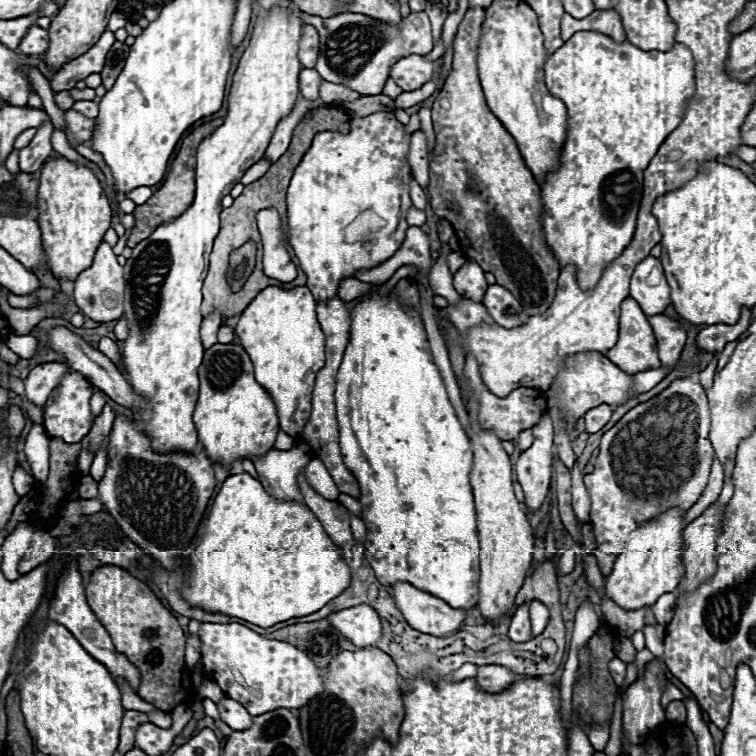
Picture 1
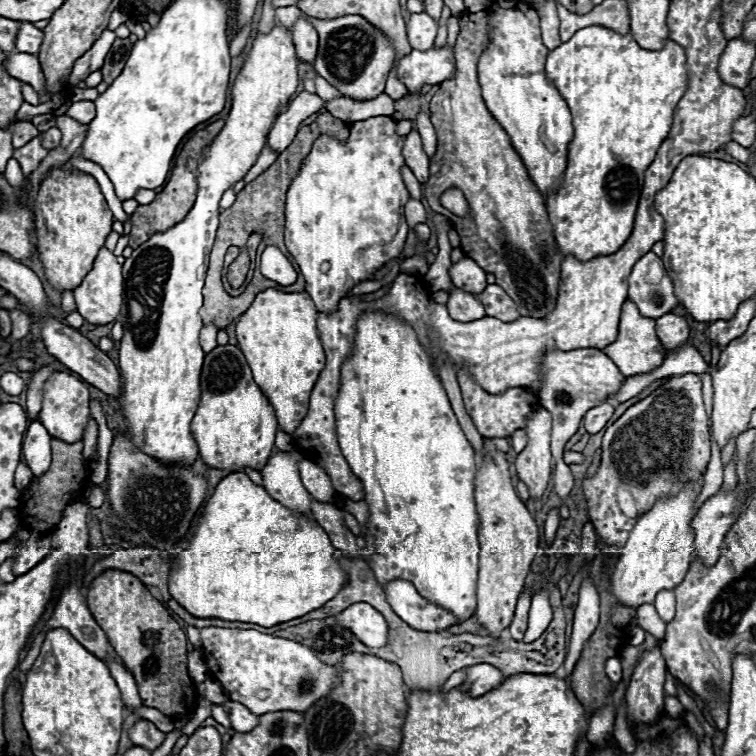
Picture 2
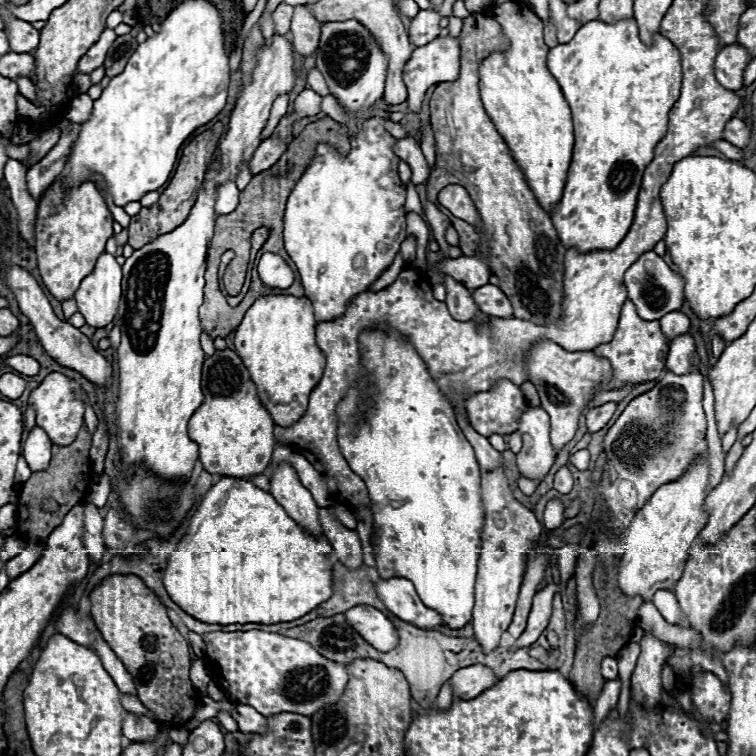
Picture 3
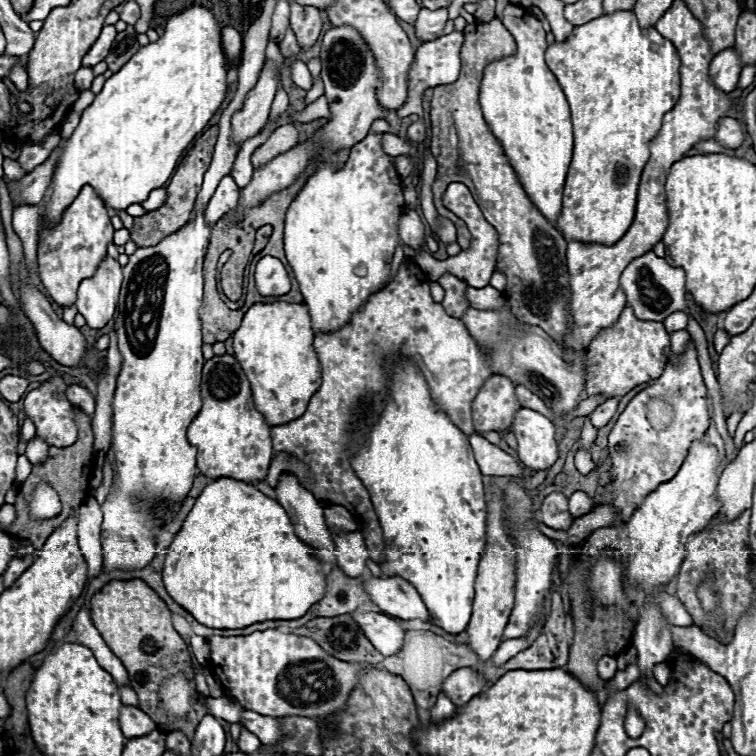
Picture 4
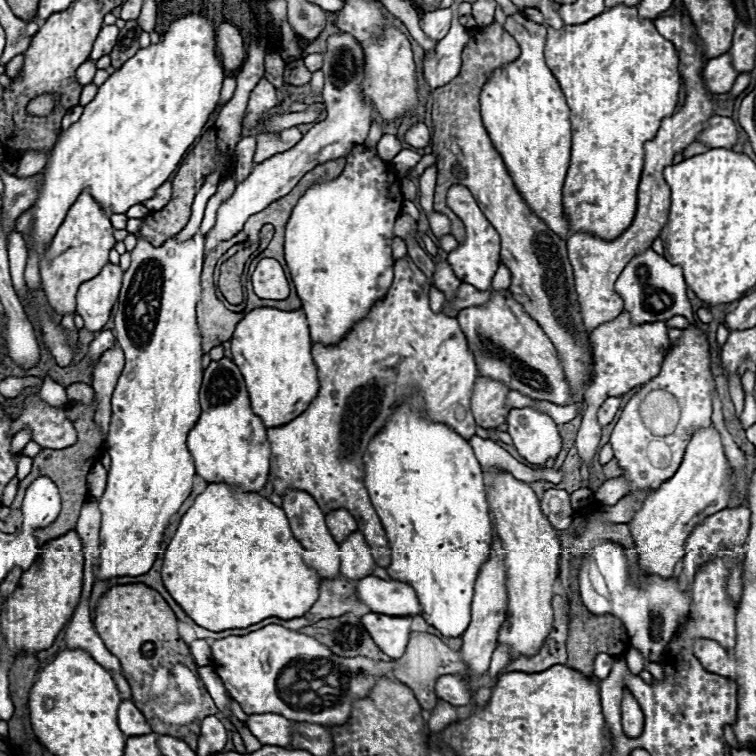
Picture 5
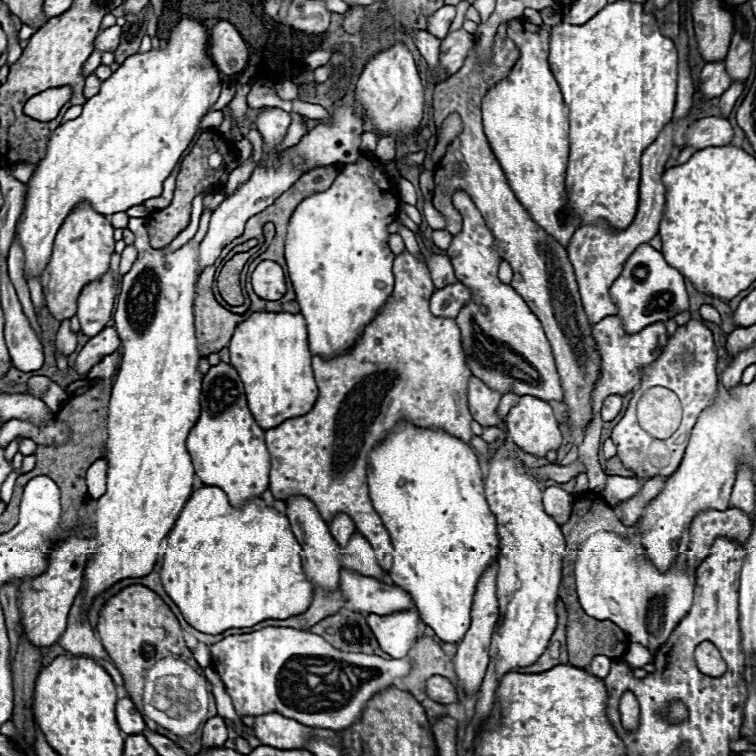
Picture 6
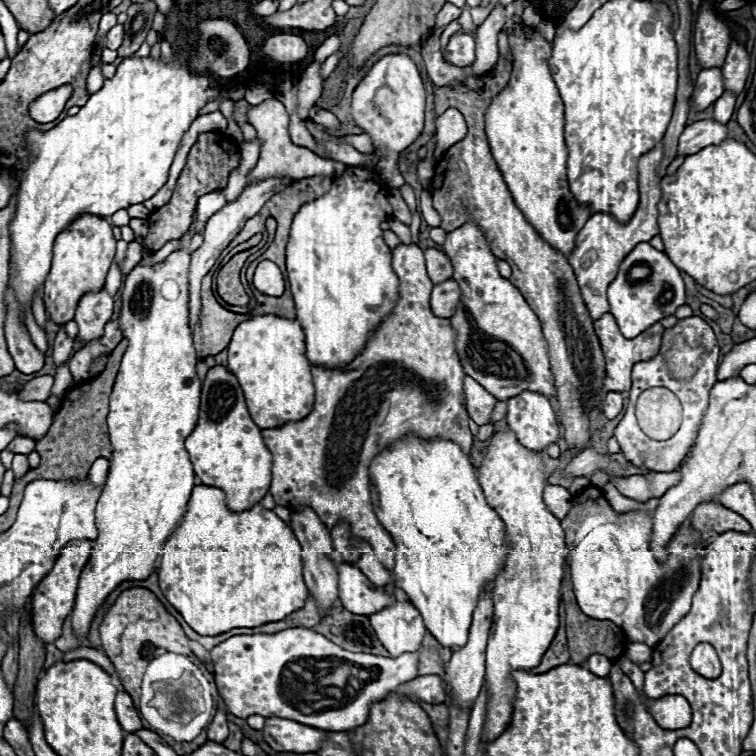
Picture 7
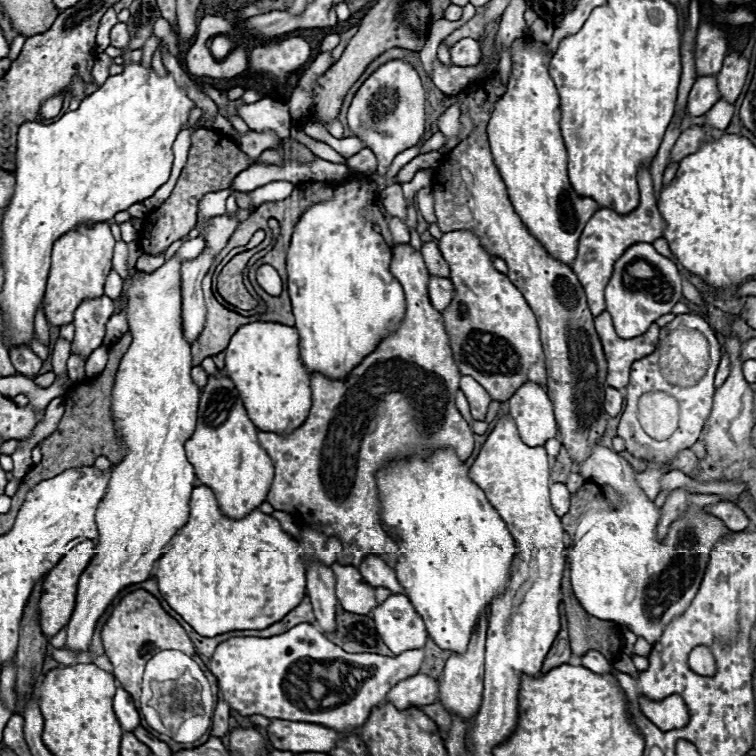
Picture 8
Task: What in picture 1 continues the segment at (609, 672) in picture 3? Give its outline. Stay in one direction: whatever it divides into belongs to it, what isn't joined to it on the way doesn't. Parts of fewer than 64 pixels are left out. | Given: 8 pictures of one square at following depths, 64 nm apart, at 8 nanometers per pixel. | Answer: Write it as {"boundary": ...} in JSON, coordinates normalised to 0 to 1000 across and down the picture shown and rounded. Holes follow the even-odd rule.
{"boundary":[[[812,870],[812,873],[807,873],[807,878],[804,878],[804,884],[807,884],[807,892],[810,892],[810,897],[812,897],[812,902],[820,907],[823,902],[825,902],[825,892],[828,892],[828,878],[820,873],[820,870]]]}

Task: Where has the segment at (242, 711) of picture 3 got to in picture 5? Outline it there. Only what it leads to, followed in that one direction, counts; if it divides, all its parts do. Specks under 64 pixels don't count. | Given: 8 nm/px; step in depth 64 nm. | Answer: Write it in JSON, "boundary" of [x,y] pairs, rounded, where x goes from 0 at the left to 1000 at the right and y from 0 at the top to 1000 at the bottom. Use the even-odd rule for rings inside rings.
{"boundary":[[[333,944],[328,947],[325,960],[352,987],[370,987],[370,989],[386,987],[389,955],[378,952],[370,944]]]}

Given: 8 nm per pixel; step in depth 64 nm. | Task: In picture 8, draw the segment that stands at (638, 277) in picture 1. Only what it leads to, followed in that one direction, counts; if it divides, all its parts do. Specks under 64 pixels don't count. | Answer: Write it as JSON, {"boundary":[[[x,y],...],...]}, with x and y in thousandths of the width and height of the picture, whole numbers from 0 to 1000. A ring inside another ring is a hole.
{"boundary":[[[844,320],[844,323],[836,323],[812,349],[812,360],[810,360],[807,373],[802,378],[802,413],[810,418],[810,429],[812,429],[815,442],[820,447],[831,450],[831,447],[841,447],[841,444],[852,442],[868,421],[886,415],[889,405],[894,399],[899,399],[899,394],[902,394],[902,373],[899,373],[899,362],[897,362],[894,349],[889,344],[878,341],[876,336],[870,336],[862,323]],[[841,344],[854,344],[870,360],[870,365],[836,368],[828,354]]]}

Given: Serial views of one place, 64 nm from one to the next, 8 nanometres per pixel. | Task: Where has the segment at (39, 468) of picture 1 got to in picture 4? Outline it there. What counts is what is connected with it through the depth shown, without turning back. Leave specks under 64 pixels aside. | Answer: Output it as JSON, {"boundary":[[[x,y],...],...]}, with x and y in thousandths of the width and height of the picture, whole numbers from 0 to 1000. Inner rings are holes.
{"boundary":[[[42,579],[37,587],[34,587],[34,598],[37,608],[42,614],[50,614],[53,608],[61,608],[61,601],[63,601],[63,587],[58,587],[58,582],[53,579]]]}

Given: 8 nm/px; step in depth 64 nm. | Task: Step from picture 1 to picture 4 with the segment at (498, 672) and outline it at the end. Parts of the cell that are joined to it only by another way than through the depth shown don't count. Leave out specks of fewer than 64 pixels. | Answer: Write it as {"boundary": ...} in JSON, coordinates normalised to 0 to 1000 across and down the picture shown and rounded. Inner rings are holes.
{"boundary":[[[608,884],[585,902],[585,915],[598,926],[598,931],[614,934],[635,918],[638,907],[640,897],[635,889],[630,889],[627,884]]]}

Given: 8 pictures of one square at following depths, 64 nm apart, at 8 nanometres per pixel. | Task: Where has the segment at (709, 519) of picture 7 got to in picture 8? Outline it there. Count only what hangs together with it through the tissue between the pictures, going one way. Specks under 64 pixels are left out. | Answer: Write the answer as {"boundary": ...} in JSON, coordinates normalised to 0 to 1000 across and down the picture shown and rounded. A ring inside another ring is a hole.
{"boundary":[[[950,664],[944,669],[934,669],[931,675],[942,683],[952,685],[960,693],[960,698],[968,698],[968,704],[981,704],[984,698],[992,696],[989,683],[968,664]]]}

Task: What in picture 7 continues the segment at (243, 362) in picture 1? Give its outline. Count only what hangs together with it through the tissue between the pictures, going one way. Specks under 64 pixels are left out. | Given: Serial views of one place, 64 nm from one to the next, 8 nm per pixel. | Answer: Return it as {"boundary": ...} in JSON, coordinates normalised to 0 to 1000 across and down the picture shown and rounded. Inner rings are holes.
{"boundary":[[[283,484],[267,508],[265,553],[257,571],[246,582],[249,603],[257,614],[259,630],[272,643],[291,646],[299,653],[299,669],[304,677],[323,677],[341,667],[360,635],[360,601],[349,593],[344,566],[333,558],[320,513],[296,484]]]}

